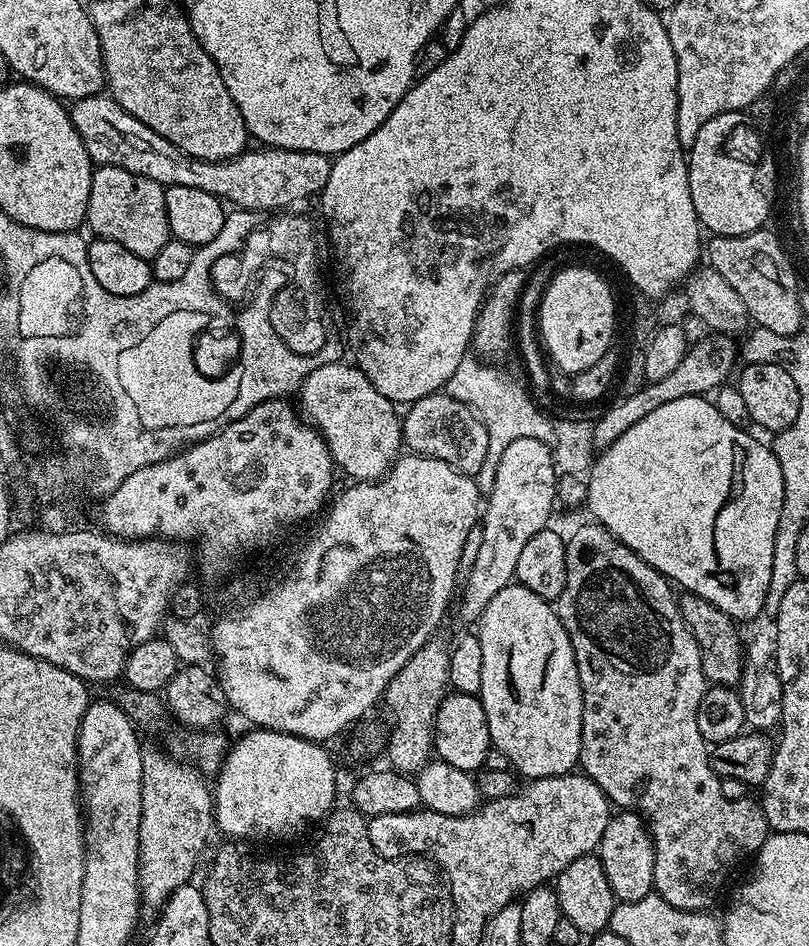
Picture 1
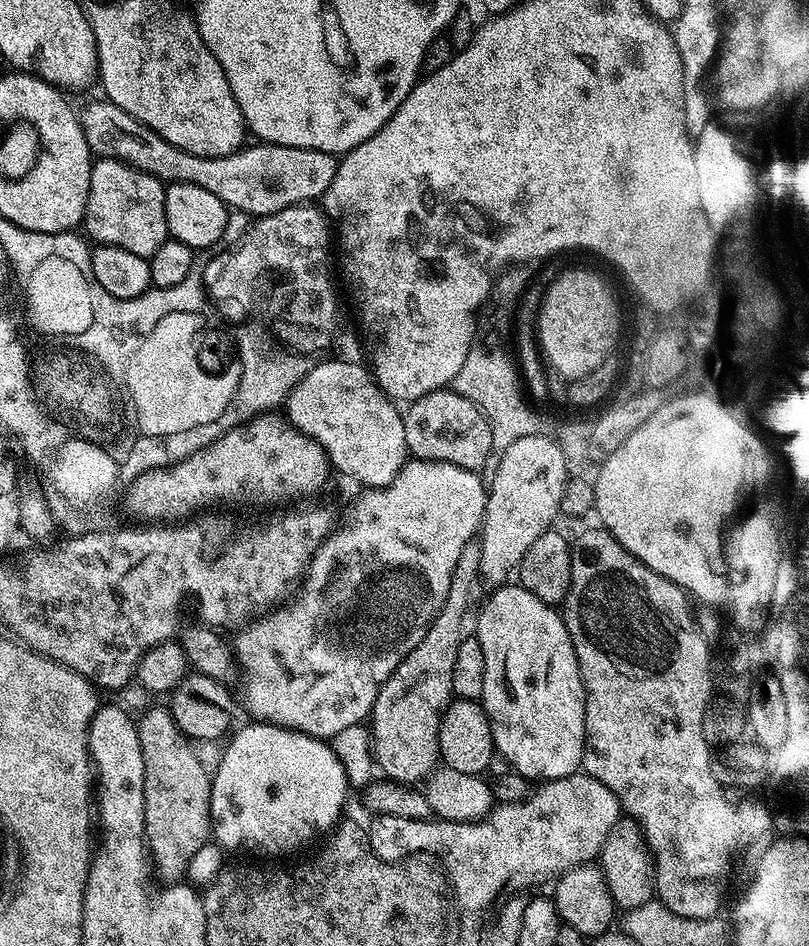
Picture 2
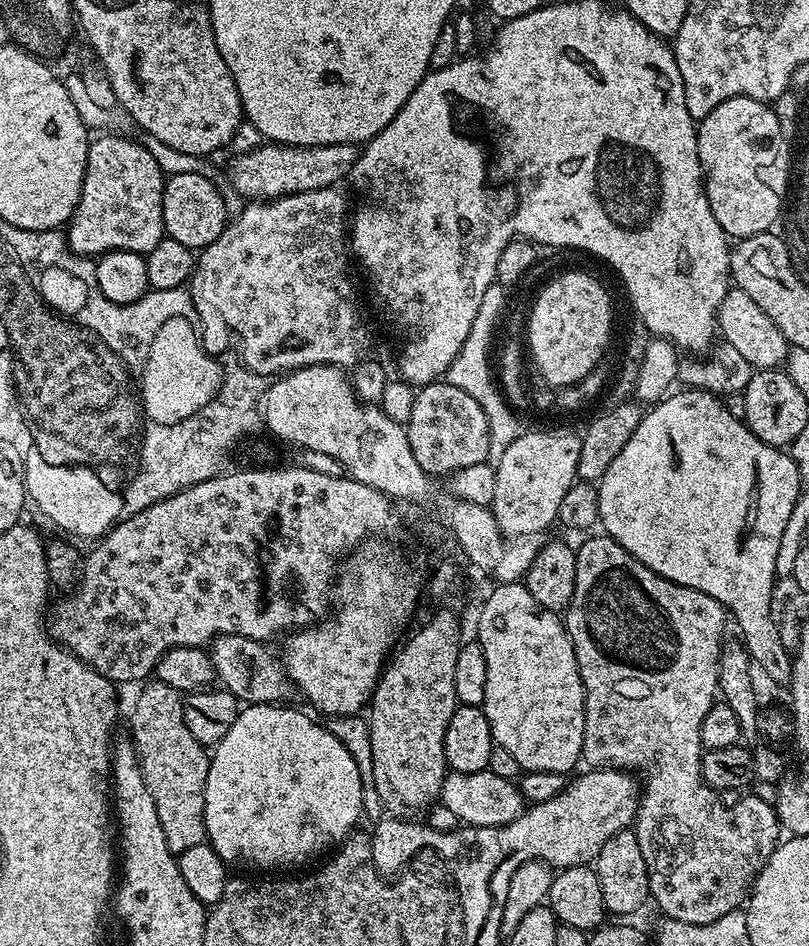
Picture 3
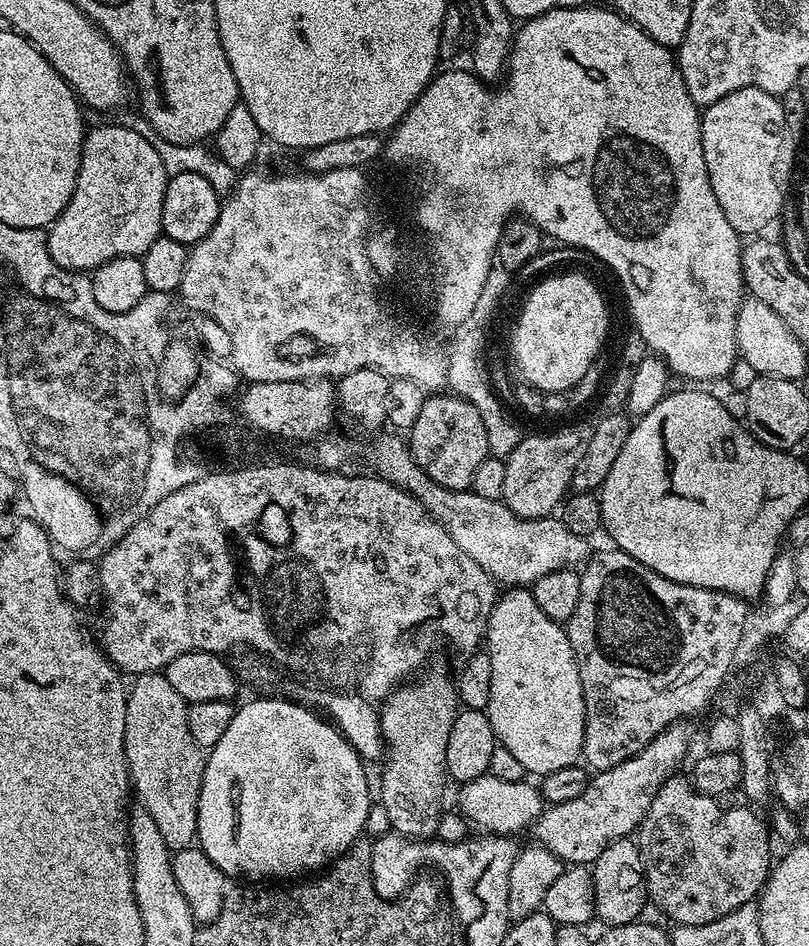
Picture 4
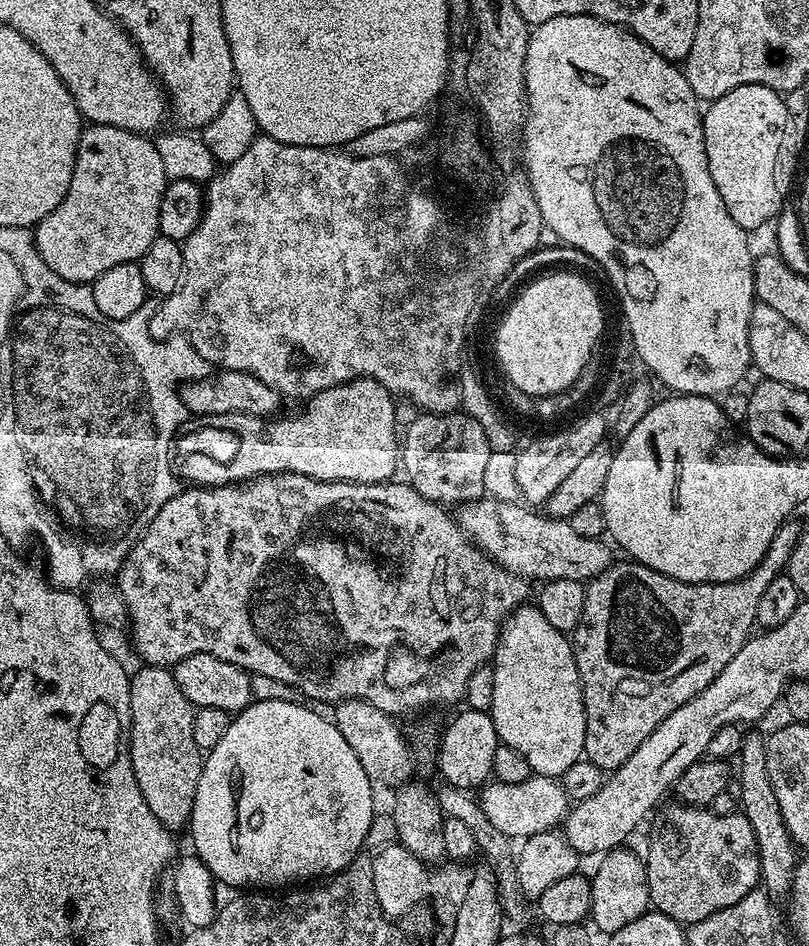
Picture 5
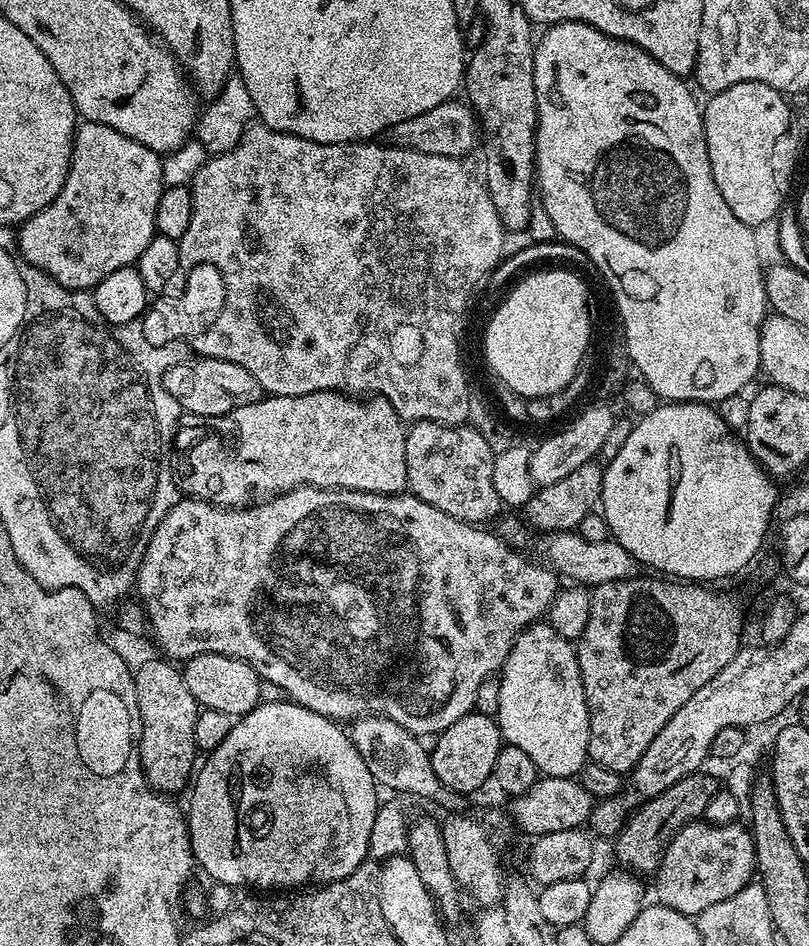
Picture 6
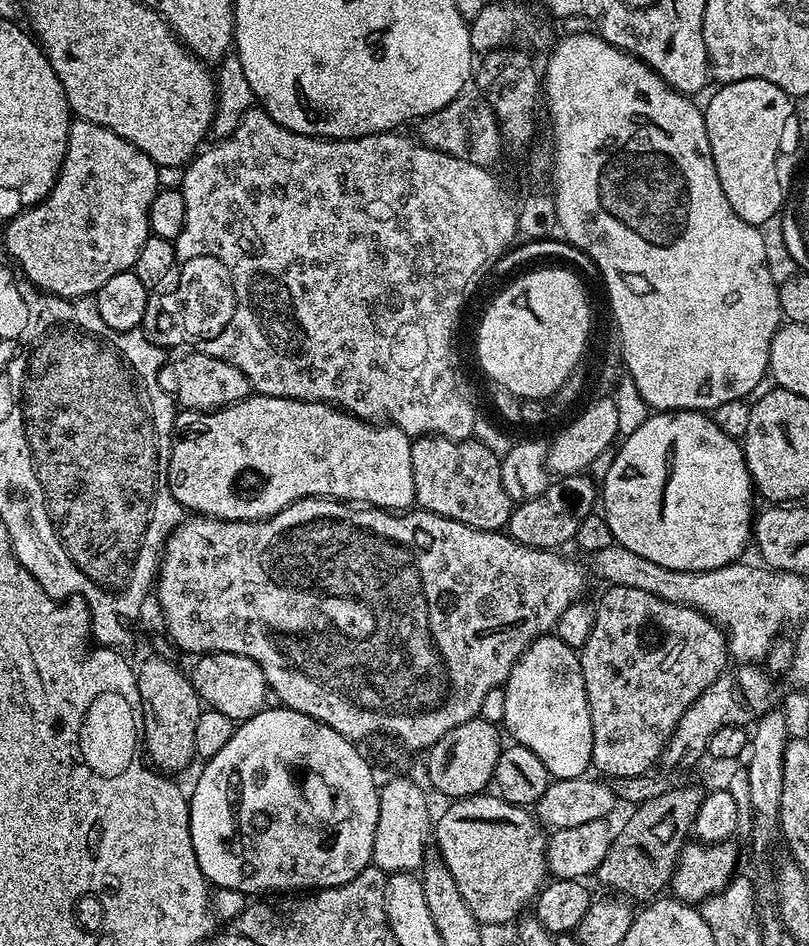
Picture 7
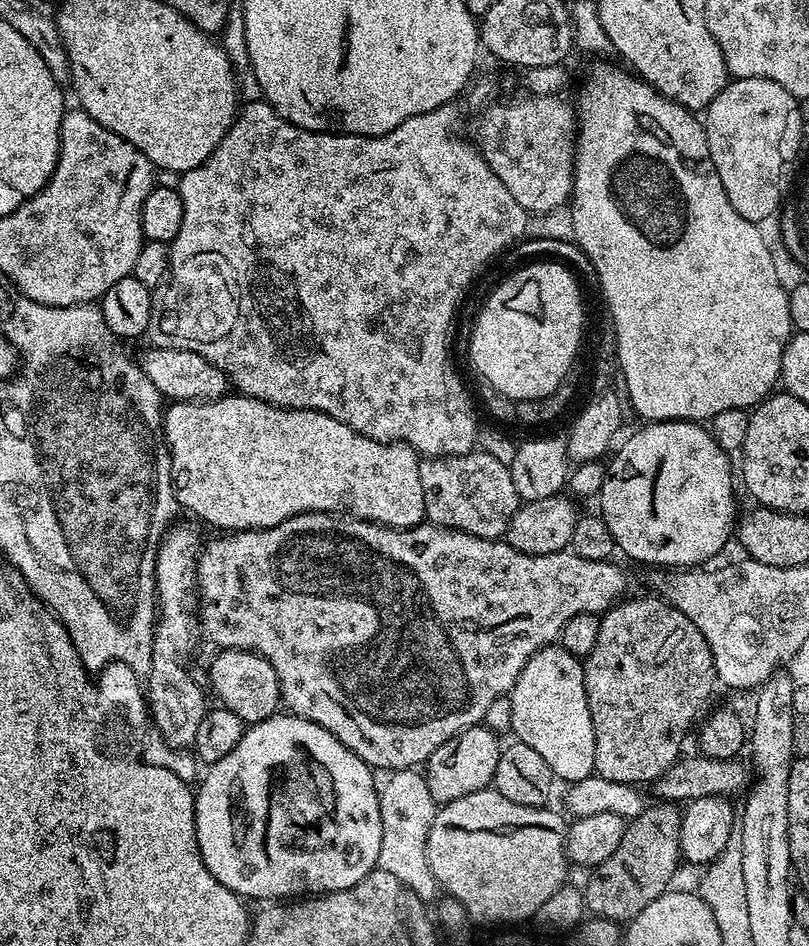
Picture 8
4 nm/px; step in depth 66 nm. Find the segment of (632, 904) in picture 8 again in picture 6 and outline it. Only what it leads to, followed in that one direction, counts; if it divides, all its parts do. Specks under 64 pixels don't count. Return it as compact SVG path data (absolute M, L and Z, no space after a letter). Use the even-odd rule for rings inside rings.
M707 771L691 772L689 776L678 778L674 786L662 790L652 800L643 801L636 813L625 819L623 828L616 833L616 860L621 869L641 877L651 877L660 869L664 847L672 840L673 834L685 824L699 821L704 816L704 811L710 805L717 791L722 788L721 782L712 776L707 776Z

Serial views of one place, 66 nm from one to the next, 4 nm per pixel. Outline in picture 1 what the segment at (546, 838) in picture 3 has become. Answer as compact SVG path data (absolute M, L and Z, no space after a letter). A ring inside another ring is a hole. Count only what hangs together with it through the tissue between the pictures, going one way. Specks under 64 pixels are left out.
M569 774L567 776L547 776L541 780L529 779L525 786L517 787L515 792L508 796L503 796L497 800L489 800L481 803L476 811L467 816L451 816L450 814L438 814L437 812L430 812L427 810L417 810L413 812L382 814L381 816L374 816L368 820L368 833L370 834L370 842L374 842L374 850L378 850L378 854L389 858L391 855L398 854L403 849L431 849L431 852L439 857L441 864L444 864L448 870L458 870L458 860L494 860L492 868L500 870L496 874L500 874L498 882L500 888L506 888L506 892L510 892L510 898L506 898L506 902L502 902L502 908L508 904L513 903L521 894L531 892L532 889L547 885L549 882L555 881L556 877L560 875L562 870L566 870L566 866L570 866L570 862L574 862L583 856L591 856L600 847L600 839L606 830L608 821L610 819L610 801L608 795L597 786L590 777L583 774Z

